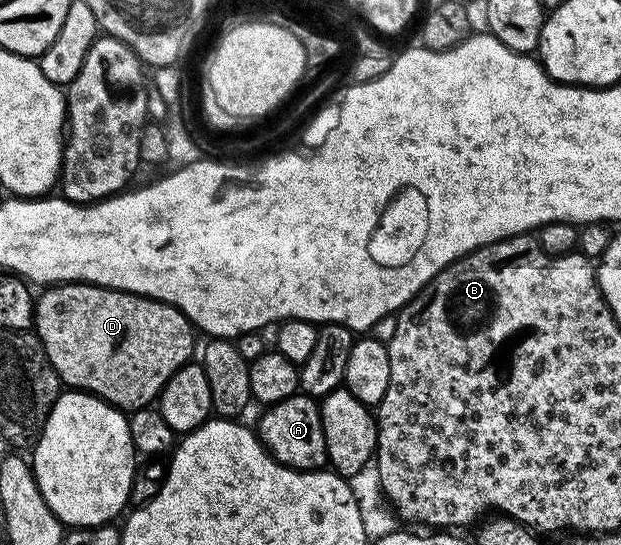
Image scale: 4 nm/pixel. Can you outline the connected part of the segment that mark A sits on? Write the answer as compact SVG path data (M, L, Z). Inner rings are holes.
M299 391L295 396L279 401L276 405L268 405L262 410L263 418L257 424L257 436L267 452L289 469L319 471L328 464L319 406L320 402L316 398Z

